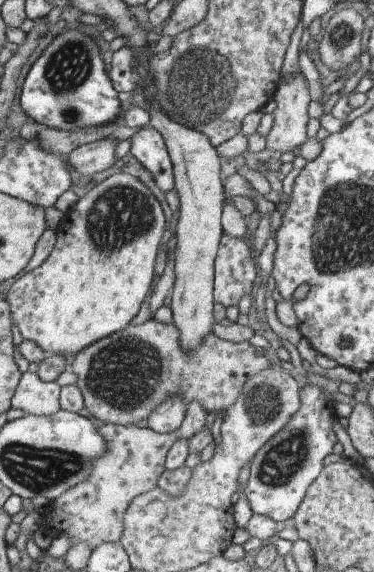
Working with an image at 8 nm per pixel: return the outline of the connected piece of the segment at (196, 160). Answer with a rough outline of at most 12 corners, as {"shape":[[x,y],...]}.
{"shape":[[145,110],[179,200],[169,290],[179,346],[211,332],[221,238],[219,156],[203,133]]}

